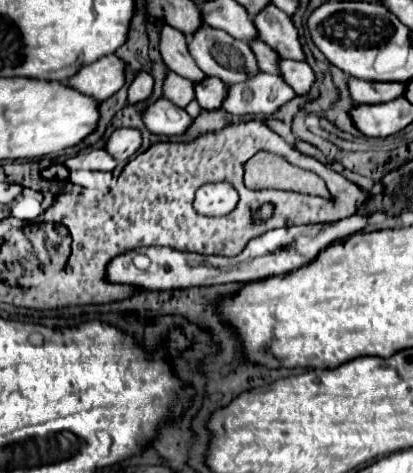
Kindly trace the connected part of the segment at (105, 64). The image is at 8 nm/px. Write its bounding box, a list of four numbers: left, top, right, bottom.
[67,54,123,100]

